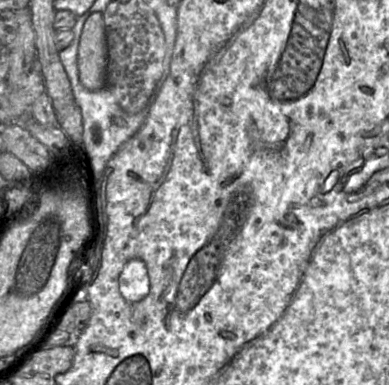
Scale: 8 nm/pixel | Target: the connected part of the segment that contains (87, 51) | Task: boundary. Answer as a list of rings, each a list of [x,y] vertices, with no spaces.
[[[102,12],[92,13],[82,29],[78,47],[81,84],[90,91],[106,86],[107,42]]]

